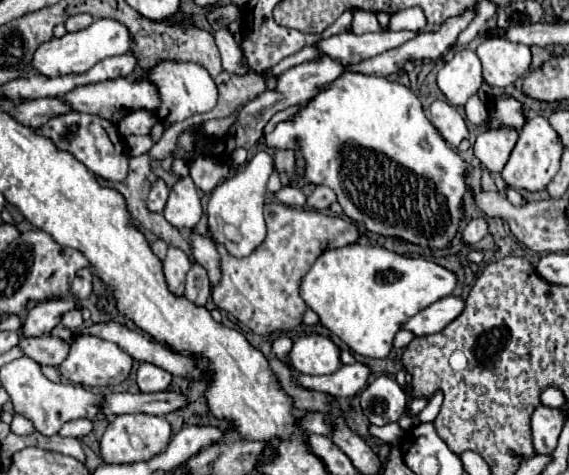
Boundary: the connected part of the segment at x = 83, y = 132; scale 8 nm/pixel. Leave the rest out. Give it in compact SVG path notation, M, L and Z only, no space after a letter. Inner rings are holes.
M67 112L63 116L55 116L51 118L45 126L39 126L35 128L35 132L39 136L45 136L49 138L57 150L61 152L69 152L73 154L81 164L87 166L87 170L91 170L95 176L103 178L103 180L109 180L109 182L123 182L129 174L129 156L125 152L125 140L123 136L119 134L119 128L117 124L111 124L107 122L105 118L101 116L95 116L95 114L83 114L83 112ZM71 120L75 120L79 124L79 130L77 130L77 136L73 140L63 140L63 132L67 126L71 126Z

